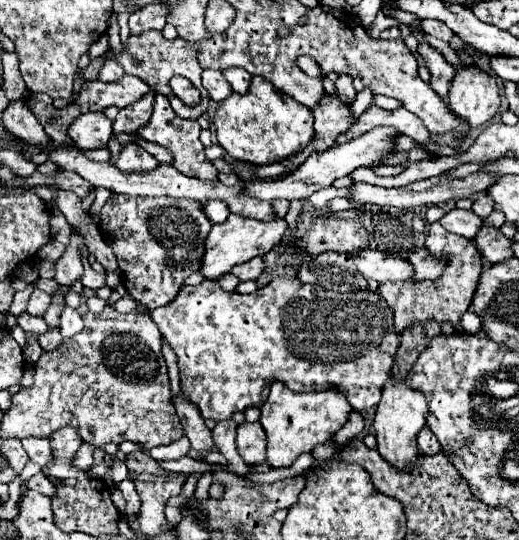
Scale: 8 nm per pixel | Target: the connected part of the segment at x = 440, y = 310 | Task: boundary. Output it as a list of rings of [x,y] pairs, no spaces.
[[[438,222],[428,226],[428,238],[426,238],[426,248],[434,256],[448,256],[446,270],[442,278],[438,280],[410,280],[410,282],[384,282],[380,284],[380,292],[384,300],[390,304],[394,310],[394,324],[396,332],[406,330],[410,324],[416,322],[426,322],[430,318],[438,322],[452,322],[452,326],[462,332],[460,328],[460,316],[468,310],[470,300],[474,296],[474,288],[478,284],[478,276],[482,274],[482,264],[480,264],[480,254],[472,246],[468,238],[462,238],[458,234],[446,232]]]

